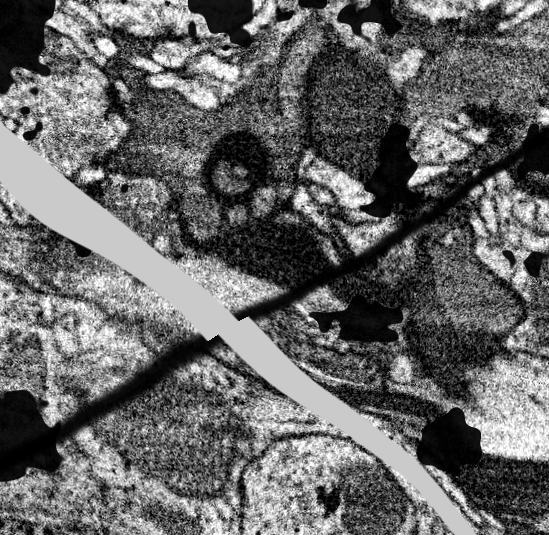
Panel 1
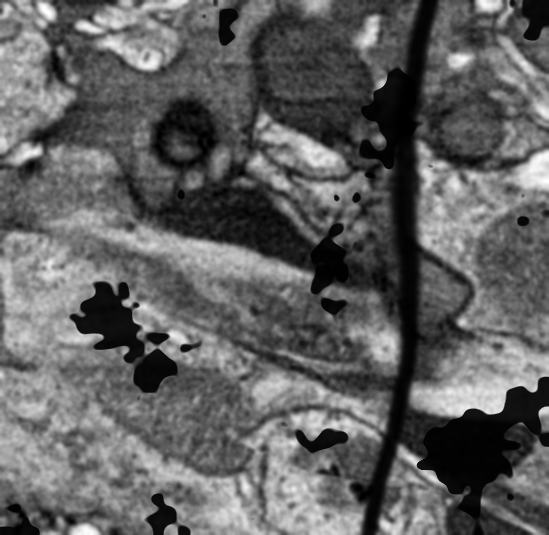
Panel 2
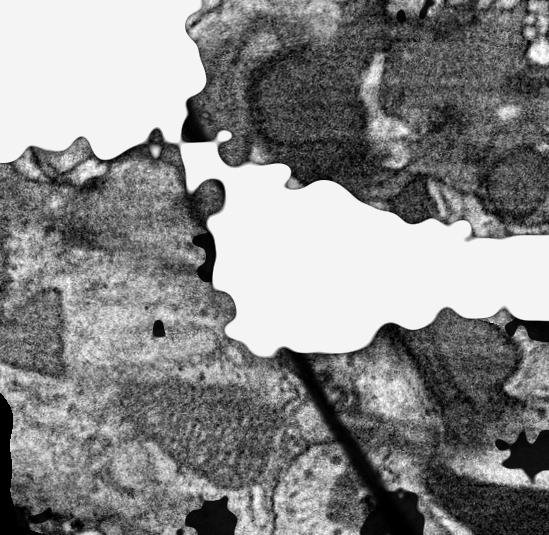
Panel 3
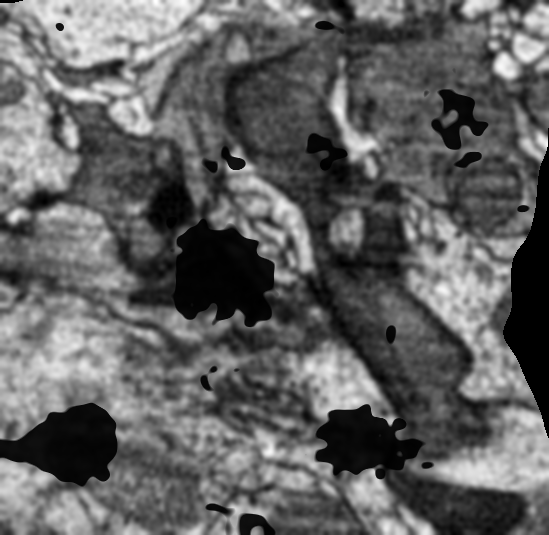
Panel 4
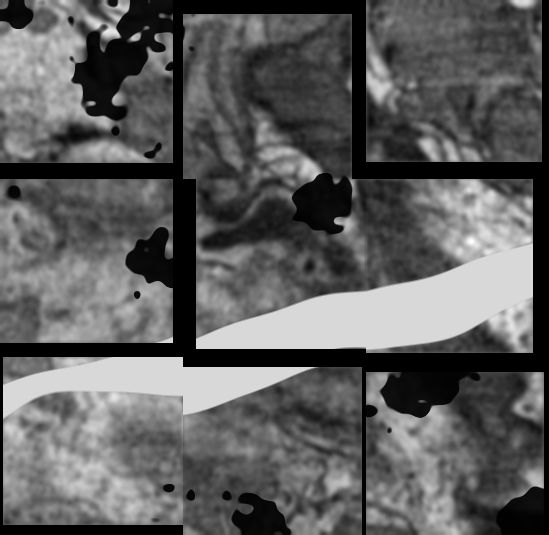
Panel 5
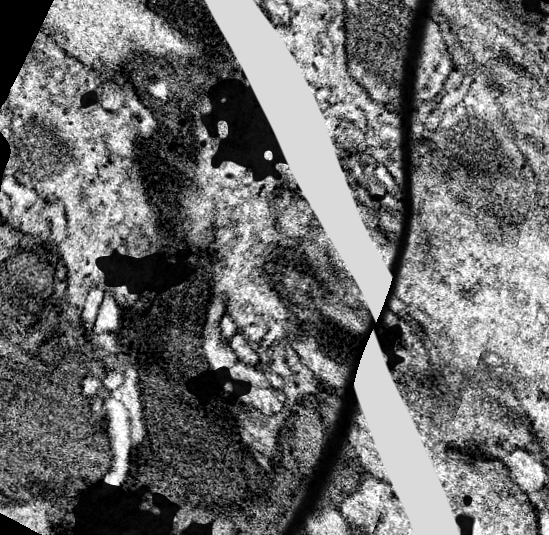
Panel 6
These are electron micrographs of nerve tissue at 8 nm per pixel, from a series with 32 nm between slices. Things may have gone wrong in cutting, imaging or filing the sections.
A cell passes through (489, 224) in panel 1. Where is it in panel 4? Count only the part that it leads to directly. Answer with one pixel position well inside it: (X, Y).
(426, 228)

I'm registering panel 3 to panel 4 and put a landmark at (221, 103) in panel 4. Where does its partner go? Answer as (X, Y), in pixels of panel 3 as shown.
(241, 96)

